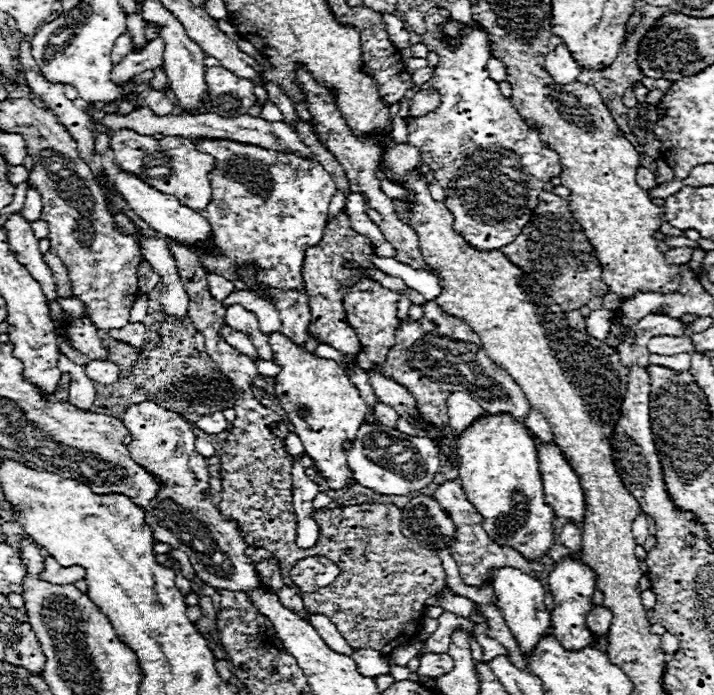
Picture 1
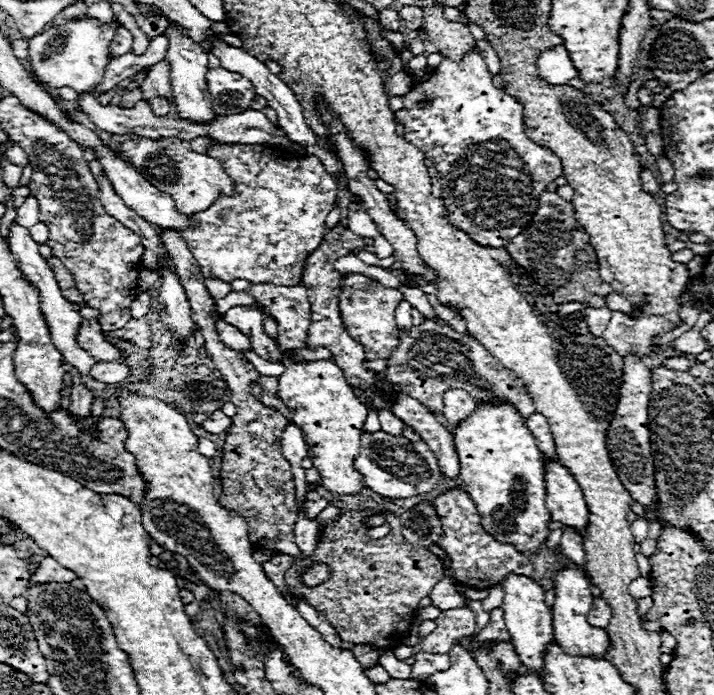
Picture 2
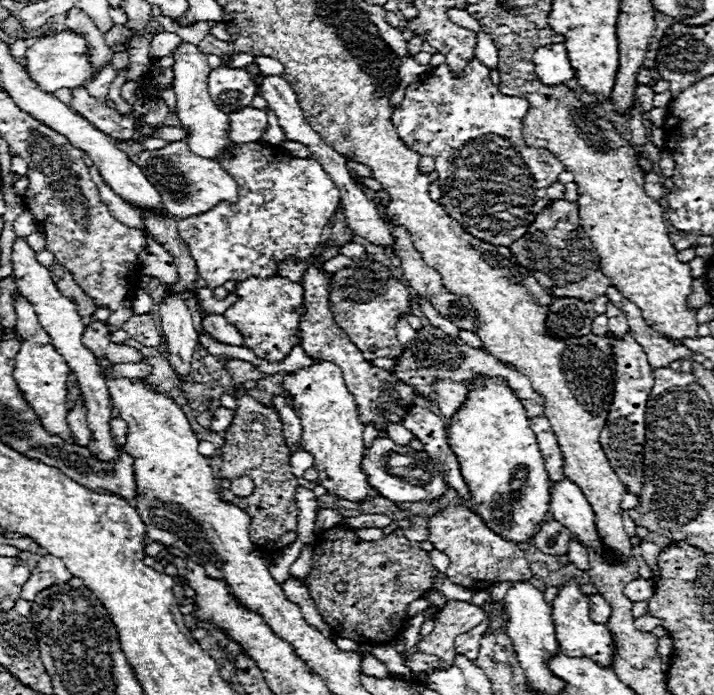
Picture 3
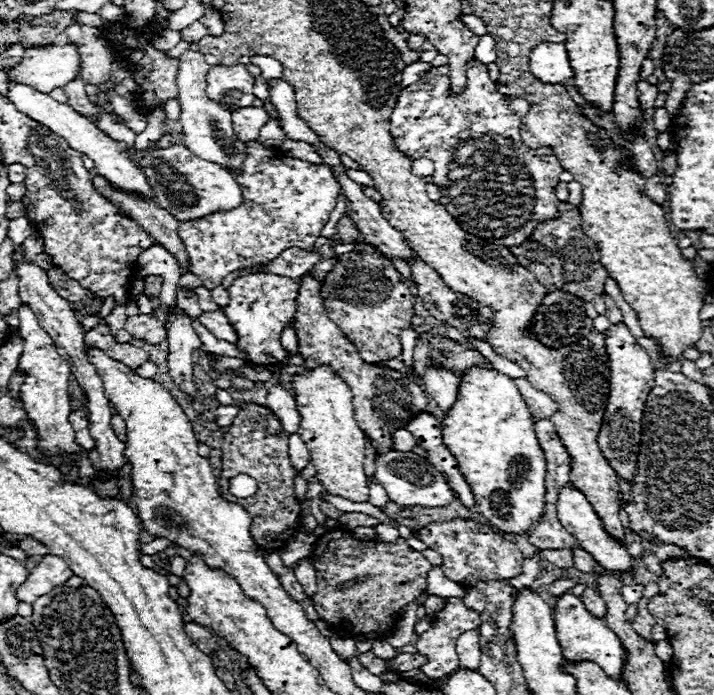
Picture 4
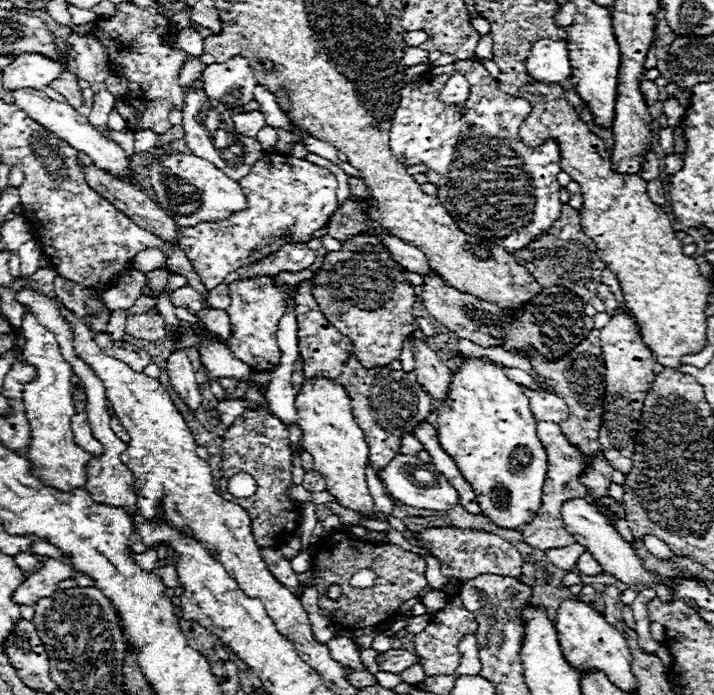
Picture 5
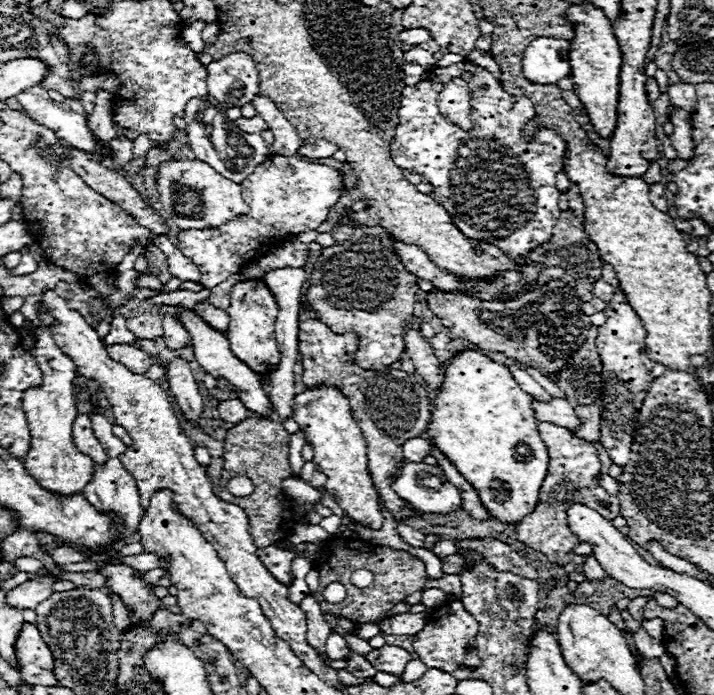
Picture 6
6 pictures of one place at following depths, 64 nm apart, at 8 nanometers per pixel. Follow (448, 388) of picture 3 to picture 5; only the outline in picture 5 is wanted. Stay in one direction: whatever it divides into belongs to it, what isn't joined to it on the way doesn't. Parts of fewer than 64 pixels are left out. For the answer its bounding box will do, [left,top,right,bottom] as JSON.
[414,338,450,400]

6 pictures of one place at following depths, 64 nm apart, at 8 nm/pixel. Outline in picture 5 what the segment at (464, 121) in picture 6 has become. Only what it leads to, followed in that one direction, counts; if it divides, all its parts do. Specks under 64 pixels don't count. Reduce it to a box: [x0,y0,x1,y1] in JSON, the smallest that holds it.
[440,74,470,108]

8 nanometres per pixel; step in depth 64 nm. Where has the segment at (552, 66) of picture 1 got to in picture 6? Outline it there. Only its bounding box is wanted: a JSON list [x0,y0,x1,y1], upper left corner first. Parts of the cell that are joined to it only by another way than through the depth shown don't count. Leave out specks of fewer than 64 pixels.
[522,36,570,84]

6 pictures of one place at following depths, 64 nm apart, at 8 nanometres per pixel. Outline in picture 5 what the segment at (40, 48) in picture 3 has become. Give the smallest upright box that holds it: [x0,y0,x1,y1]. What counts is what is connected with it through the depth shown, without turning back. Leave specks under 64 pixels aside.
[2,54,66,92]

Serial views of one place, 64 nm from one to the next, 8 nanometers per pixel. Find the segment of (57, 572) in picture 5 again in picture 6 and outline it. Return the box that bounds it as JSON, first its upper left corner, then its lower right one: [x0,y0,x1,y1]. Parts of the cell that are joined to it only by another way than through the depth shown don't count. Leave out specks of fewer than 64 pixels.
[6,576,52,610]

